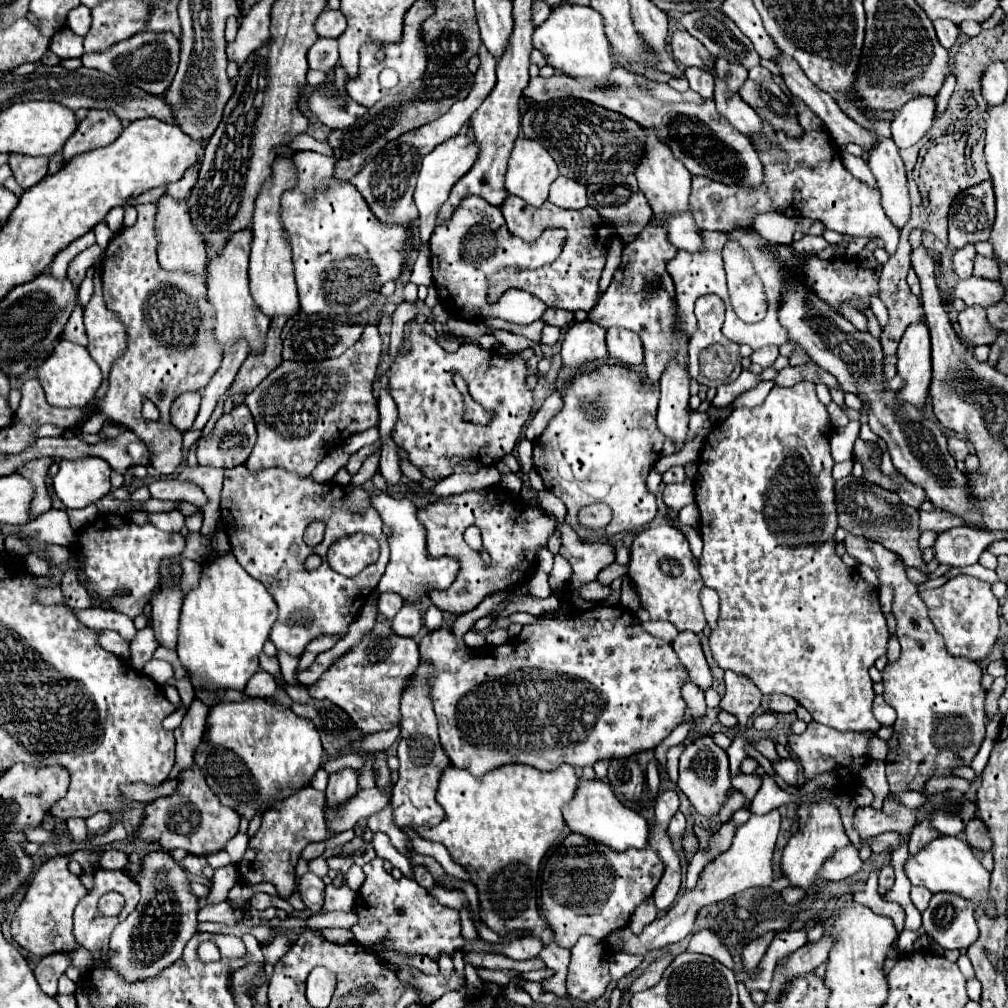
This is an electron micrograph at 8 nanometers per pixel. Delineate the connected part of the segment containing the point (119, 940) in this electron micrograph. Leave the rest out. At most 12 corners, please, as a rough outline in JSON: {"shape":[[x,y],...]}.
{"shape":[[152,851],[142,899],[110,937],[126,983],[156,977],[196,933],[186,871]]}

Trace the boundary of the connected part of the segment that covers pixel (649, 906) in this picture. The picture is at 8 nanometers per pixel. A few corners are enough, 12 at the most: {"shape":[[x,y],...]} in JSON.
{"shape":[[646,899],[630,921],[630,931],[640,935],[656,919],[654,899]]}

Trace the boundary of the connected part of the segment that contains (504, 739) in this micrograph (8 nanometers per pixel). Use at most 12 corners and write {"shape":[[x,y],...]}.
{"shape":[[562,601],[504,645],[420,641],[440,743],[484,775],[656,749],[670,641]]}

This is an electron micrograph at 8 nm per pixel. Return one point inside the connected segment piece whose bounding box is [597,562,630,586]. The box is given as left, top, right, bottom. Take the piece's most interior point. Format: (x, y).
(606, 576)

